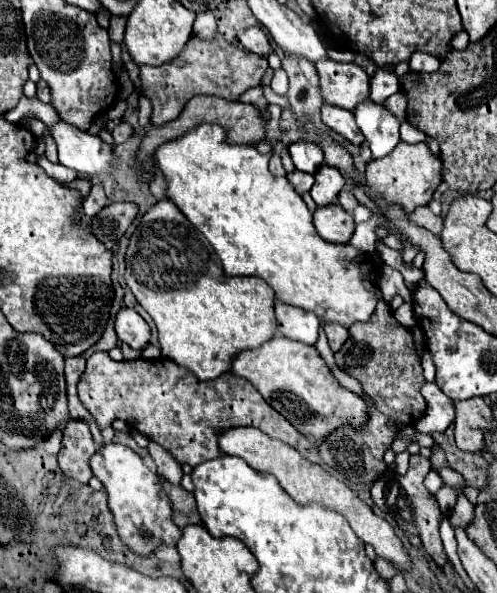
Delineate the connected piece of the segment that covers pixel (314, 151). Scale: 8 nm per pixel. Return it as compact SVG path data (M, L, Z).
M307 141L291 143L289 155L299 171L305 171L311 175L315 175L315 171L319 171L319 167L323 165L323 151L315 143L307 143Z

